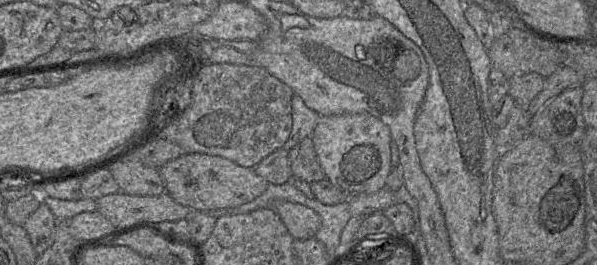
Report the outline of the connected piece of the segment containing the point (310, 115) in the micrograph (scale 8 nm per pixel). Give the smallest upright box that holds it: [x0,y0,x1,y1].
[282,94,321,151]

